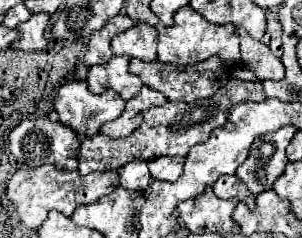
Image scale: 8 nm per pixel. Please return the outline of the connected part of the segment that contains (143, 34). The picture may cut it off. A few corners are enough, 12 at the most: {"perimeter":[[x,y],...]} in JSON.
{"perimeter":[[134,24],[112,38],[112,52],[156,60],[156,28]]}

